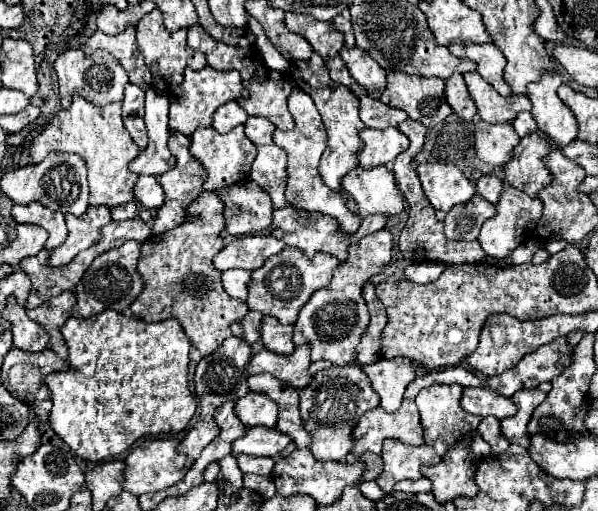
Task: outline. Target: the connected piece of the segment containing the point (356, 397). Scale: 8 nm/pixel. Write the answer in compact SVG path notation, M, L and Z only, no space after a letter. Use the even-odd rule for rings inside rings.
M360 365L330 367L318 371L312 383L300 389L300 415L306 431L312 435L312 455L318 461L344 461L352 447L352 429L368 409L378 407L378 395L374 395L370 381L362 373Z

